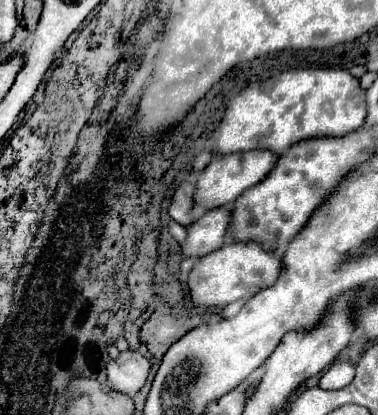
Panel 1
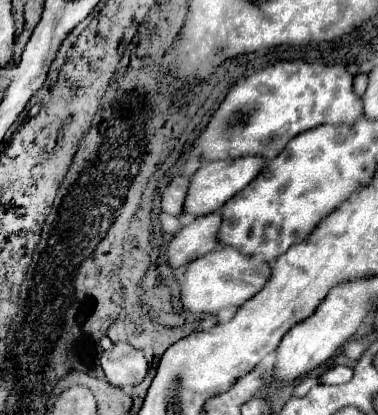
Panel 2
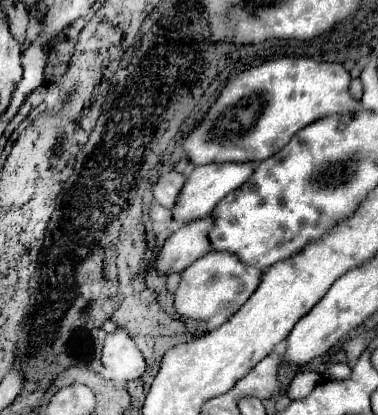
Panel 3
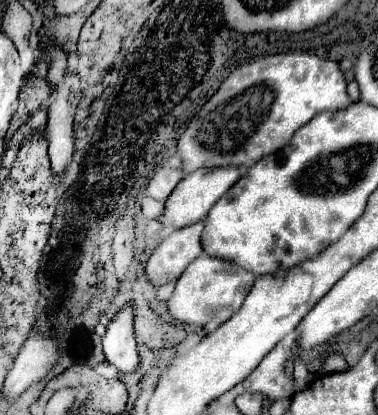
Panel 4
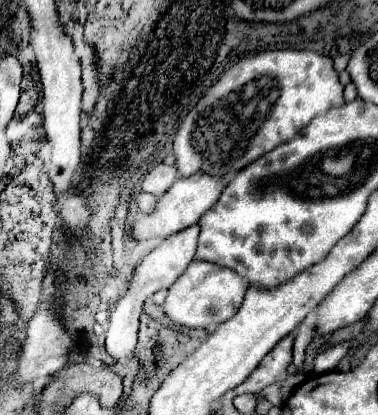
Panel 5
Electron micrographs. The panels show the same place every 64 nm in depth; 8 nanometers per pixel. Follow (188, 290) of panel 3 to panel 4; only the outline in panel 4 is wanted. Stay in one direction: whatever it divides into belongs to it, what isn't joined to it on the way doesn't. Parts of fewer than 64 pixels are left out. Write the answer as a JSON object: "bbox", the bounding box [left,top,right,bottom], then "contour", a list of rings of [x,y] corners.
{"bbox":[168,256,256,326],"contour":[[[198,256],[194,262],[190,262],[190,266],[176,282],[176,288],[168,298],[168,312],[172,314],[174,320],[182,324],[204,326],[214,318],[224,322],[242,306],[254,280],[256,278],[250,272],[236,268],[236,264],[228,264],[212,256]]]}

